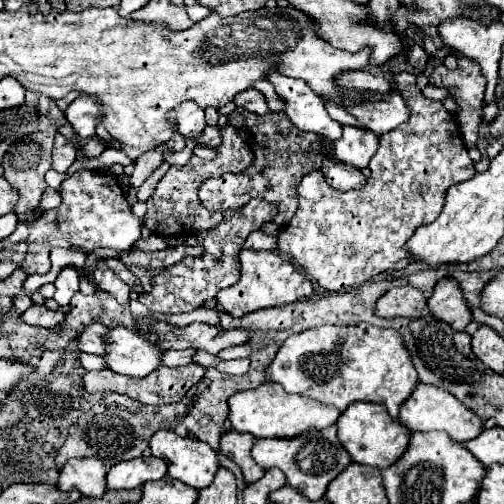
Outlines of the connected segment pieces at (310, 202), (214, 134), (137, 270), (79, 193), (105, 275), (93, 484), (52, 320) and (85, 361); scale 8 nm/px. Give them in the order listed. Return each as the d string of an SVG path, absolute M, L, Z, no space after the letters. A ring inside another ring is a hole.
M399 72L395 74L393 82L403 100L407 100L411 118L407 124L401 124L401 128L381 136L379 150L369 164L371 176L367 178L367 184L357 190L337 192L325 182L321 170L305 174L297 186L299 208L291 222L281 226L277 236L277 250L291 256L291 260L297 262L319 286L331 292L345 292L387 270L403 270L411 262L403 248L405 240L415 232L415 228L429 224L439 216L443 206L443 192L449 186L475 176L475 164L469 158L467 146L459 134L457 118L445 110L441 100L425 98L413 74Z
M207 126L205 132L203 132L199 138L187 140L187 146L189 146L189 148L195 148L195 146L199 146L199 144L217 148L217 146L221 144L221 128L219 128L219 126Z
M131 267L129 270L131 270L131 272L133 272L136 276L139 276L144 292L149 292L152 290L151 279L157 274L165 271L166 267L157 268L155 270L145 270L145 268L141 267Z
M79 170L63 180L59 192L63 196L59 208L45 210L35 222L19 222L15 232L3 240L5 244L27 242L29 250L23 262L27 274L47 274L51 270L51 262L47 258L55 246L87 252L93 252L99 246L129 250L141 238L141 218L131 212L127 198L111 172Z
M101 258L101 262L97 264L97 270L95 270L95 284L97 284L97 288L111 292L121 304L129 304L131 288L107 266L105 258Z
M73 458L61 468L57 488L79 490L83 496L101 498L105 494L105 464L97 458Z
M33 304L29 310L23 312L23 318L29 324L35 324L35 326L53 326L53 324L61 324L65 314L63 312L53 312L43 304Z
M80 352L79 362L81 362L81 365L88 371L102 370L106 368L105 359L101 355Z

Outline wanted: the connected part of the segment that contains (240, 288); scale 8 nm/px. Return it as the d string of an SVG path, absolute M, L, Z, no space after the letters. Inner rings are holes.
M241 250L239 252L239 262L241 262L241 274L239 280L217 292L217 304L231 316L245 316L249 312L261 310L261 308L271 308L271 306L285 306L303 298L309 298L313 292L311 280L299 272L289 260L285 260L279 252L257 252L257 250Z

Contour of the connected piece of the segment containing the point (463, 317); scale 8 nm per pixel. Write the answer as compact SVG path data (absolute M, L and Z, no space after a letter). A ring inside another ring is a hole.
M451 278L437 282L427 300L427 306L435 318L451 324L451 328L455 330L465 330L465 326L471 322L471 312L465 304L463 292L459 284Z

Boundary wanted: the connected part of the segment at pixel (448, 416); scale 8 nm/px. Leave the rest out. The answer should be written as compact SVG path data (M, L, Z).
M421 382L413 390L413 394L405 400L405 404L401 404L399 422L413 432L443 430L449 434L451 440L461 442L461 444L477 438L481 434L481 424L483 424L483 420L475 412L471 412L465 404L461 404L453 394L449 394L437 386L431 386L431 384L421 384Z

